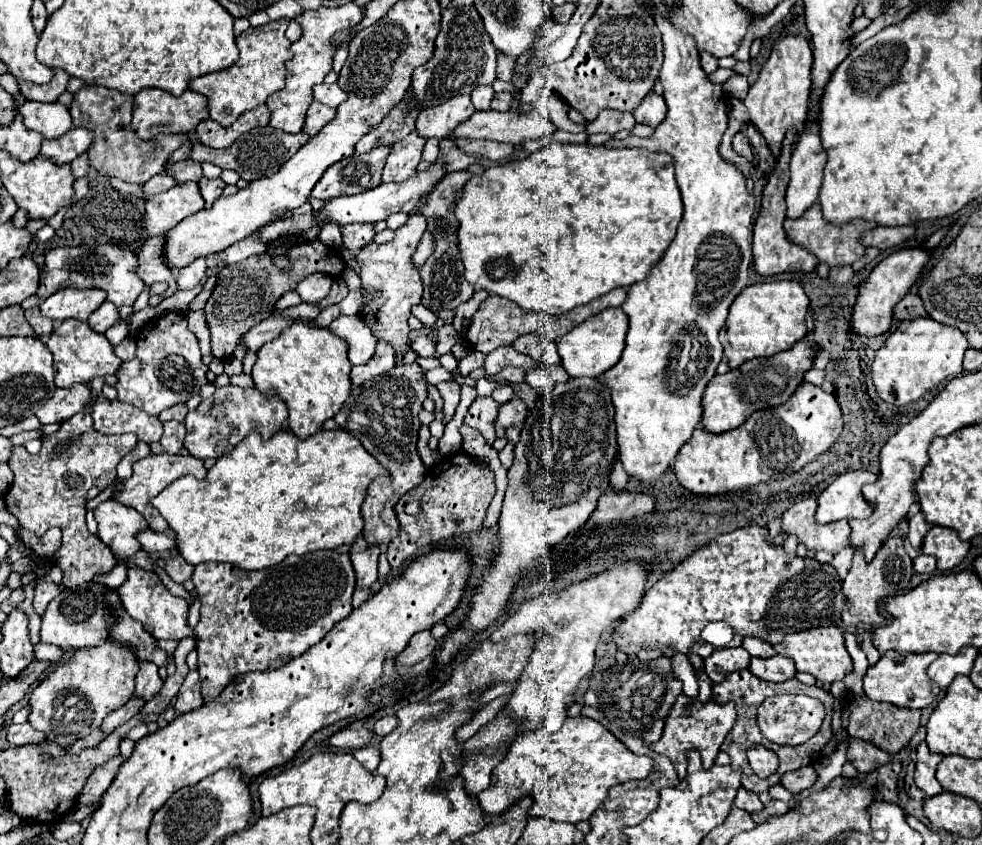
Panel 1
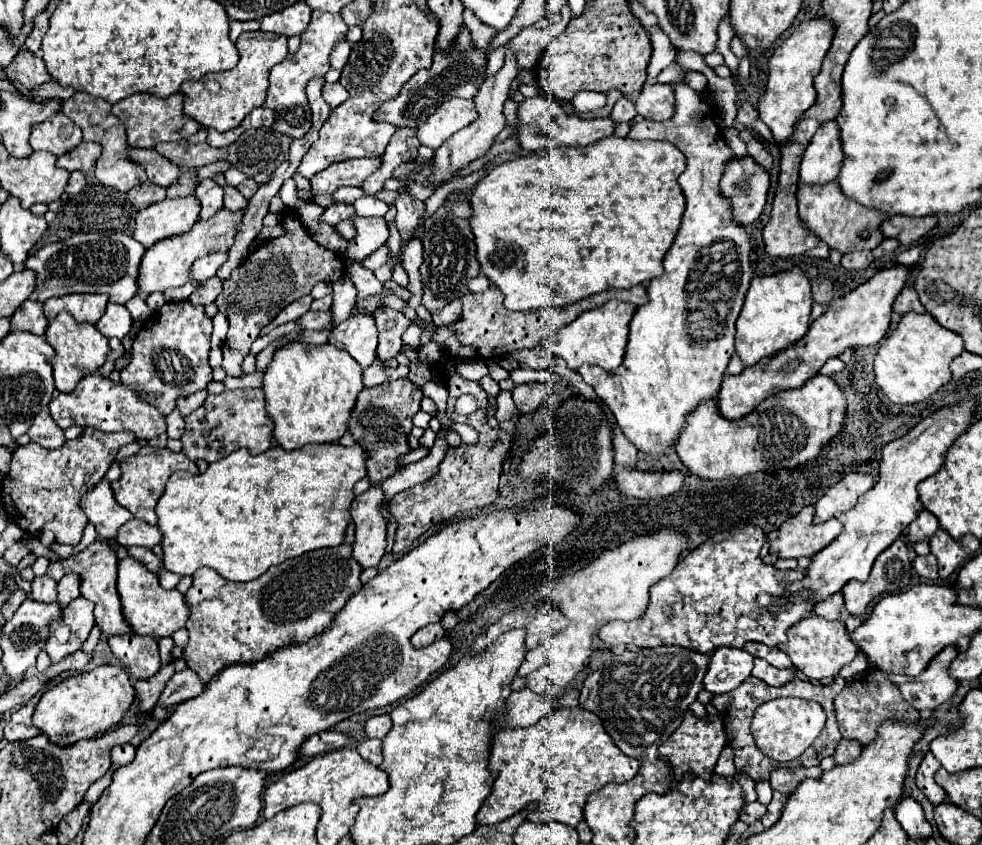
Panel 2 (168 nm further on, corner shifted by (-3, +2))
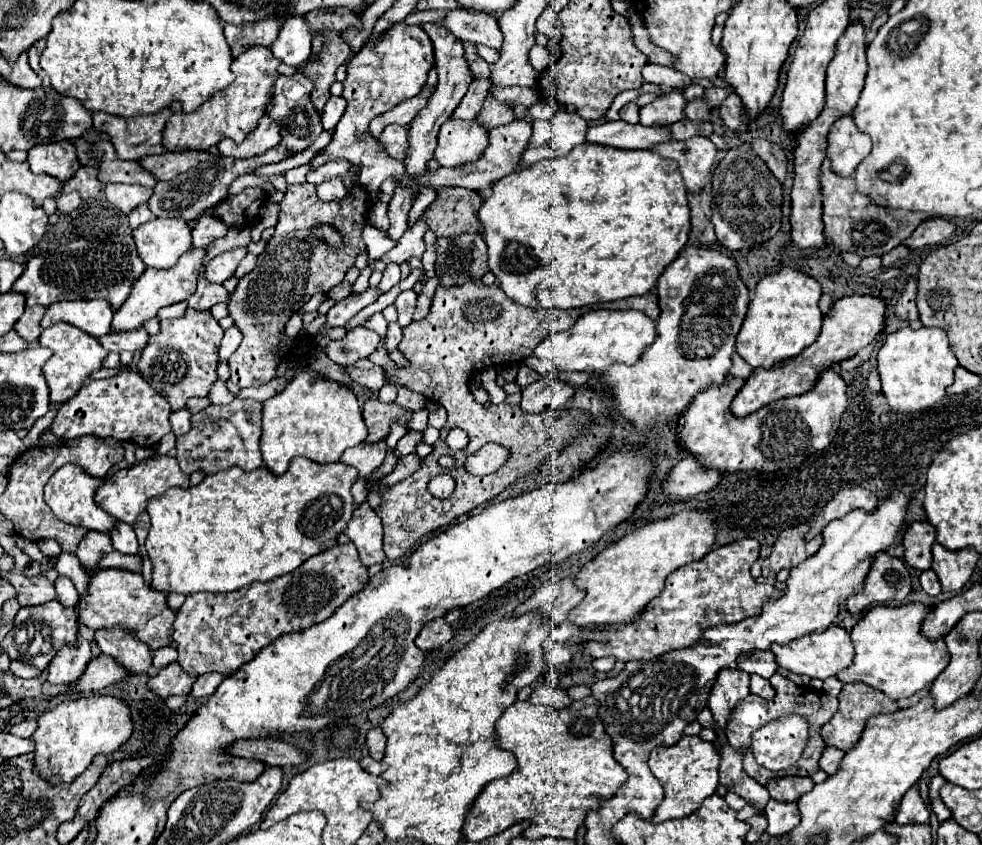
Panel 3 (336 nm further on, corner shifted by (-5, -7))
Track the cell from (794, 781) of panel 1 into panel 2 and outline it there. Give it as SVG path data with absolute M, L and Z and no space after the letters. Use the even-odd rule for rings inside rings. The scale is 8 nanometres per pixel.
M810 767L810 769L776 769L770 775L770 785L772 785L774 791L790 795L798 787L800 781L804 781L808 777L816 779L820 775L822 775L820 767Z

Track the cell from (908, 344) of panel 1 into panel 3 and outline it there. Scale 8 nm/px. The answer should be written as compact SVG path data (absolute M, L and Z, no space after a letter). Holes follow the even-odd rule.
M904 326L888 334L876 358L882 392L888 400L888 406L896 412L920 412L938 404L946 396L946 388L954 382L954 368L958 366L946 332L926 326L918 330Z

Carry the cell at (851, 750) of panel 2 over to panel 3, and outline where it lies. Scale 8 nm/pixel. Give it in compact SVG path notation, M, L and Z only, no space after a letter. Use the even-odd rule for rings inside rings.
M826 746L824 754L822 754L822 758L820 758L820 768L822 768L828 776L832 776L834 772L838 772L838 770L840 770L842 756L844 756L844 752L840 752L840 748Z

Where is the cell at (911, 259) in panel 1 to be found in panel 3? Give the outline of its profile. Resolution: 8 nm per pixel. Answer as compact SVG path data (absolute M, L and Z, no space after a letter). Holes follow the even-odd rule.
M846 296L846 298L836 300L832 304L830 312L822 320L822 330L820 330L818 340L792 360L784 360L784 362L776 364L774 368L754 370L750 374L750 378L746 380L746 384L742 386L742 390L732 400L732 406L730 406L732 414L748 416L774 400L780 400L786 396L800 396L800 394L812 390L818 376L824 370L828 370L828 366L856 356L858 350L870 346L876 340L876 336L884 330L886 308L888 308L886 302L876 296Z

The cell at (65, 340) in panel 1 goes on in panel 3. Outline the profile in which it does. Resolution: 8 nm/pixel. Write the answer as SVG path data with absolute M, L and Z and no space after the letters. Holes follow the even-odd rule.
M56 322L54 326L46 328L38 340L38 344L44 344L46 348L50 348L54 354L48 360L48 364L44 364L44 374L50 386L50 400L54 404L62 404L70 398L74 398L78 394L78 390L82 388L82 384L90 378L92 372L102 368L102 360L108 356L108 352L104 352L104 348L100 346L100 342L82 332L80 328L66 324L66 322Z

